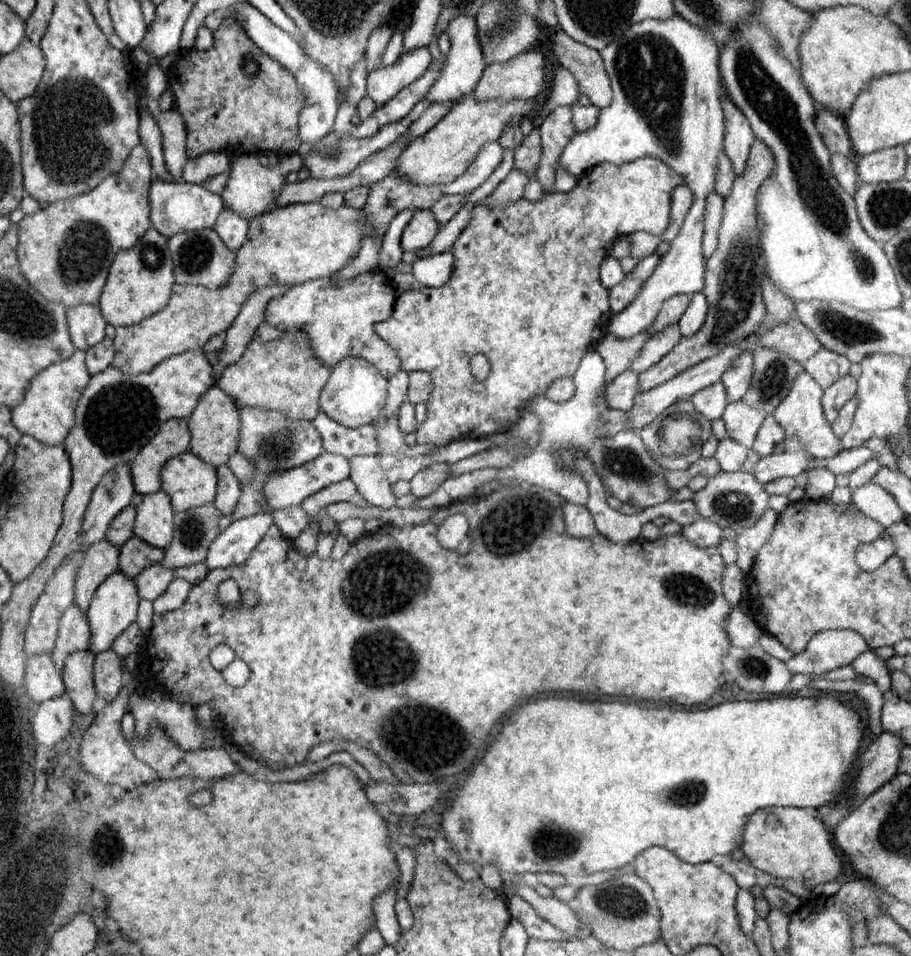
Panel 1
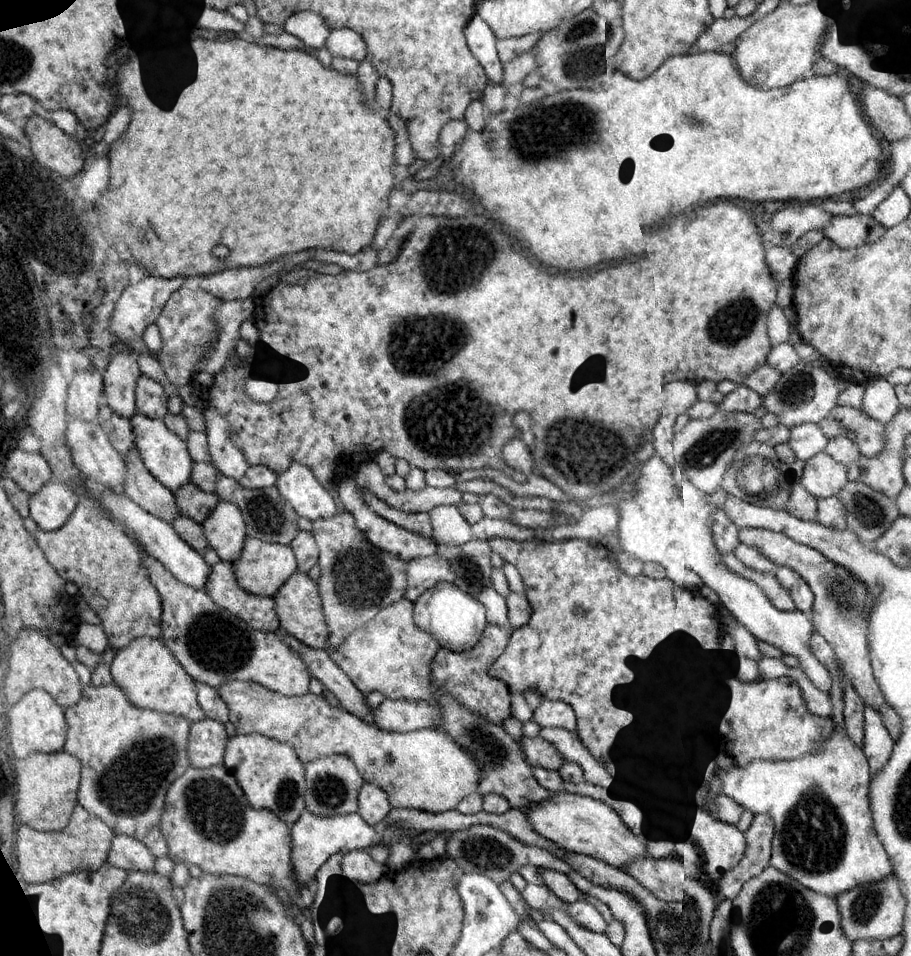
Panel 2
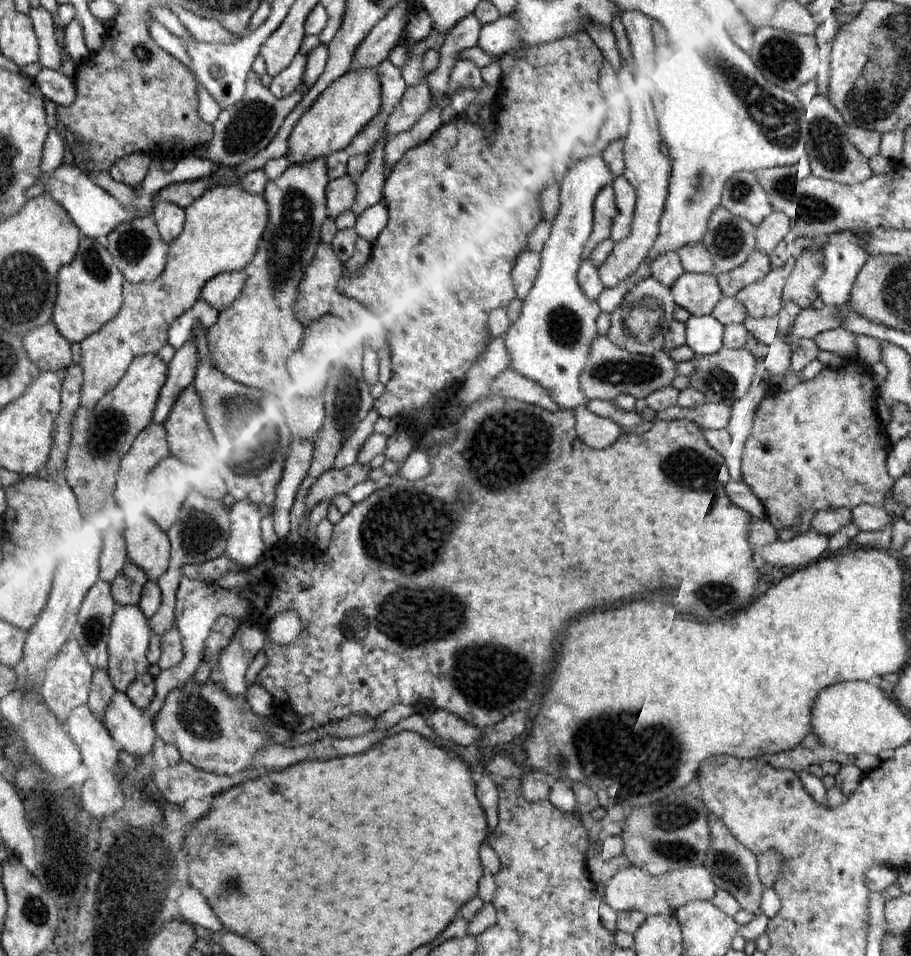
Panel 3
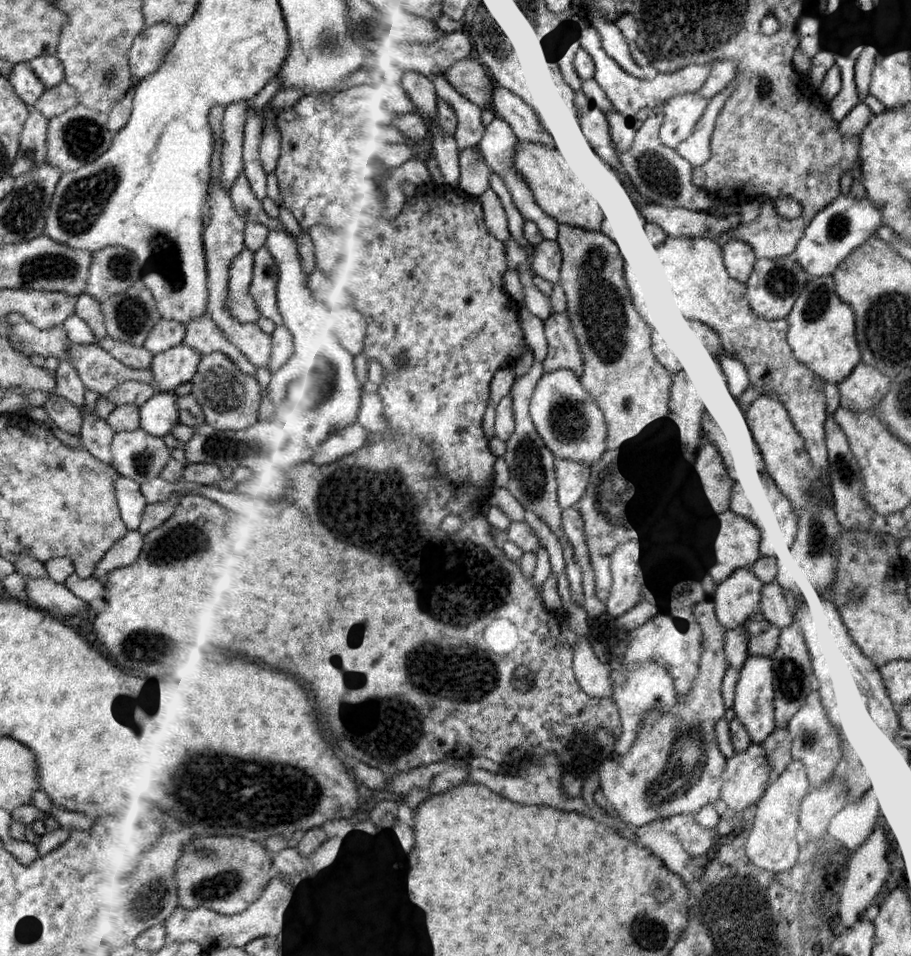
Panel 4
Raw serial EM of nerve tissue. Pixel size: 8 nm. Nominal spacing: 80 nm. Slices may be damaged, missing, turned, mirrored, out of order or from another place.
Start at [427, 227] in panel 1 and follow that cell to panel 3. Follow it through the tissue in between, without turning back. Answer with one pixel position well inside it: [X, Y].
[340, 195]

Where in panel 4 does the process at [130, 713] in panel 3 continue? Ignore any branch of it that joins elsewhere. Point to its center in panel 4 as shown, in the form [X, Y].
[746, 777]

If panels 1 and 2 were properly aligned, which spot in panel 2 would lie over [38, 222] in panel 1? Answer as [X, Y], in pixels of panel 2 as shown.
[182, 852]

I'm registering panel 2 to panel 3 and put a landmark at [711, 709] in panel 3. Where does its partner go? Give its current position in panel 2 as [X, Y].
[663, 118]

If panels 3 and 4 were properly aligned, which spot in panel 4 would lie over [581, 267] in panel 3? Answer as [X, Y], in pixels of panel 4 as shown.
[292, 340]

